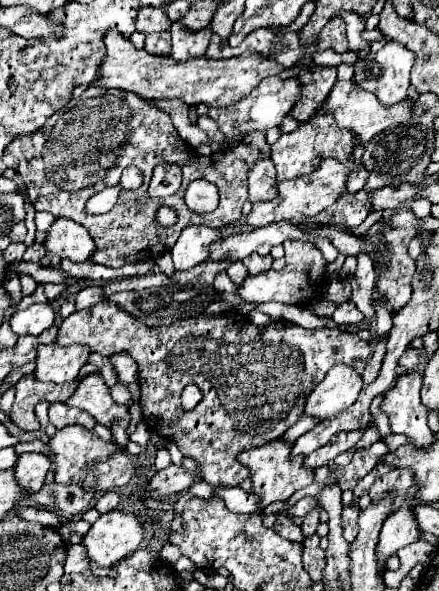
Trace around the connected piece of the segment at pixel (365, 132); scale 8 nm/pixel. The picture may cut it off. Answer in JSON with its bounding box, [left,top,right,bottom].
[321,80,419,142]

